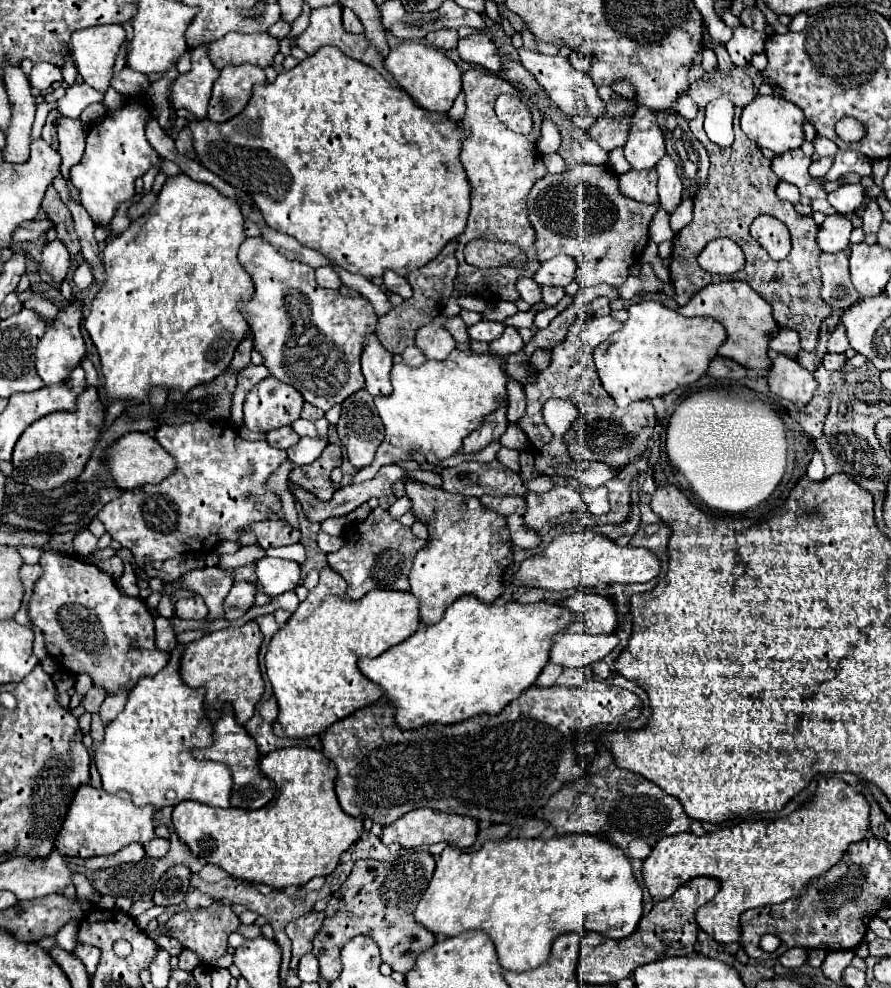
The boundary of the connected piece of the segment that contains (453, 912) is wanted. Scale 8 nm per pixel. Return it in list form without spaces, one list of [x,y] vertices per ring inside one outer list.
[[[565,834],[565,836],[553,836],[549,840],[543,840],[543,838],[511,838],[511,840],[489,840],[483,844],[481,850],[477,852],[463,852],[459,848],[453,848],[453,846],[447,846],[443,852],[441,852],[441,858],[437,862],[437,868],[435,868],[435,874],[429,882],[429,888],[425,892],[425,896],[421,898],[417,910],[415,910],[415,918],[417,922],[421,922],[427,930],[431,930],[433,934],[437,936],[457,936],[465,930],[483,930],[491,936],[491,940],[495,942],[495,948],[497,948],[497,954],[499,954],[499,962],[505,970],[511,970],[511,972],[525,972],[525,970],[531,970],[531,968],[537,968],[541,964],[547,962],[549,958],[549,952],[551,952],[551,944],[557,936],[565,934],[565,932],[579,932],[579,930],[587,930],[587,932],[599,932],[601,936],[605,938],[627,938],[635,932],[639,920],[643,916],[643,892],[641,892],[641,886],[639,882],[635,880],[635,874],[633,874],[633,868],[631,868],[631,862],[627,860],[627,856],[623,854],[623,850],[619,846],[613,846],[609,844],[605,838],[599,838],[599,836],[591,836],[591,834]]]

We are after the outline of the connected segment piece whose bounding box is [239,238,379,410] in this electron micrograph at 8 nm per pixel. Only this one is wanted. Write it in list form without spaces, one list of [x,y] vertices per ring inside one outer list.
[[[247,238],[239,248],[239,262],[243,262],[255,284],[255,296],[245,302],[241,310],[251,324],[255,350],[261,352],[263,364],[269,368],[269,374],[297,388],[305,402],[321,410],[329,410],[331,406],[341,404],[345,398],[361,390],[365,386],[359,364],[363,342],[367,334],[375,332],[375,324],[379,320],[371,302],[363,296],[349,298],[341,296],[337,290],[319,288],[315,270],[311,266],[297,260],[287,260],[263,238]]]

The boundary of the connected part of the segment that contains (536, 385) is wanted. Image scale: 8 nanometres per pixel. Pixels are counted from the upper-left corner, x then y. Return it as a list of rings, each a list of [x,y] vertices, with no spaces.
[[[613,316],[581,318],[573,322],[569,326],[567,338],[553,348],[549,368],[539,372],[533,384],[525,386],[527,414],[517,422],[517,426],[527,434],[535,450],[541,450],[553,438],[541,414],[541,408],[549,398],[569,398],[579,410],[577,420],[571,424],[571,428],[563,436],[569,448],[569,454],[575,462],[595,460],[595,462],[605,462],[611,470],[621,470],[647,450],[647,444],[653,436],[653,428],[657,420],[651,402],[647,400],[635,402],[627,406],[627,410],[621,410],[619,406],[615,406],[613,398],[603,390],[595,370],[595,362],[593,362],[595,346],[607,340],[609,334],[617,332],[621,326],[623,324],[617,322]]]

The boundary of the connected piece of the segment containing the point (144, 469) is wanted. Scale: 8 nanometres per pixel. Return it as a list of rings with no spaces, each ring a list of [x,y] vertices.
[[[131,432],[131,434],[125,434],[121,440],[117,440],[109,448],[107,470],[111,472],[115,484],[121,490],[133,490],[143,484],[159,484],[169,474],[173,474],[177,470],[177,466],[175,466],[175,460],[171,458],[171,454],[167,454],[167,450],[163,450],[163,446],[159,446],[159,442],[151,434]]]

